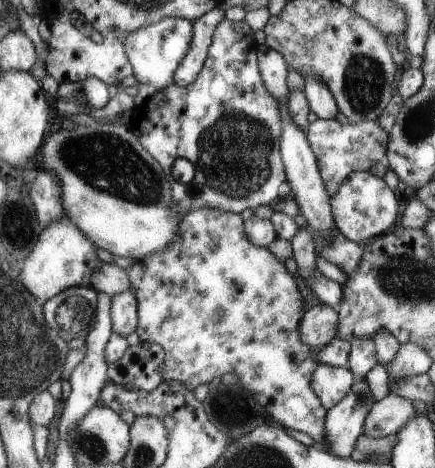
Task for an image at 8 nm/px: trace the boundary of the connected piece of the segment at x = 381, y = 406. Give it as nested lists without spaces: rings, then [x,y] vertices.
[[[388,393],[375,401],[364,419],[361,435],[375,439],[396,433],[410,417],[418,415],[419,406],[404,397]]]

